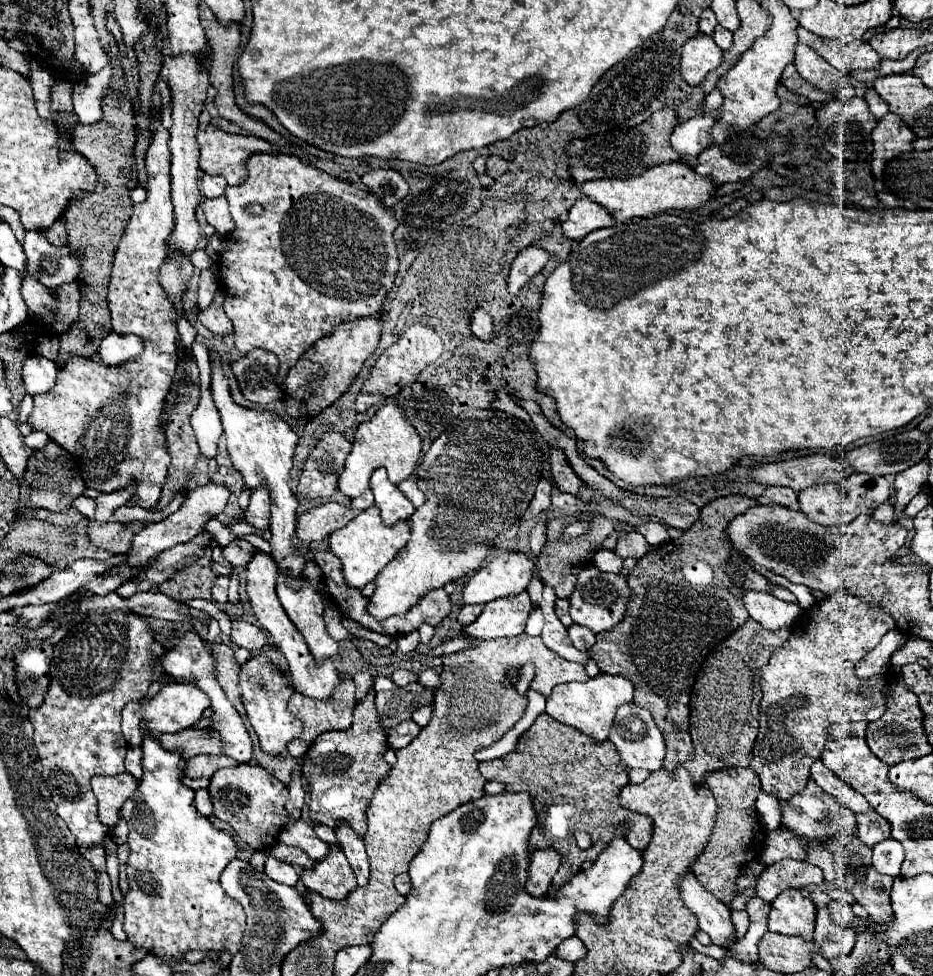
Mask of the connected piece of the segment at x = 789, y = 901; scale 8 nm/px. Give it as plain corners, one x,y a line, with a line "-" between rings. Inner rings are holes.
785,889
769,911
769,931
781,935
801,935
813,939
815,929
815,905
803,897
797,889

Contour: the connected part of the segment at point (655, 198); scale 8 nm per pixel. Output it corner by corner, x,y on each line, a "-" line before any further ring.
675,161
675,163
661,163
655,165
651,169
647,169
641,177
633,177
633,179
593,179
593,181
585,181
581,185
581,191
597,201
599,205
607,207
607,211
617,219
617,221
629,221
633,217
653,217
657,213
665,213
665,211
673,211
673,209
699,209
705,203
711,201
711,197
715,195
717,185
709,179
703,177
699,173
693,171
693,167

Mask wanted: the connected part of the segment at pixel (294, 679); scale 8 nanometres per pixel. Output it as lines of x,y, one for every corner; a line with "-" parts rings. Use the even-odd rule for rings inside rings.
255,553
253,561
249,561
249,565
247,565
247,579
249,579
247,595
249,595
251,607
255,611
255,617
257,617
259,625
267,633
271,633
275,647
287,657
291,683
293,683
295,691
307,695
307,697
313,697
313,699
329,699
335,685
339,685
339,673
329,659
323,659
321,663
317,663
313,659
313,655
307,651
307,643
305,643
303,635
293,627
289,617
285,617
285,611
281,609
281,603
277,601
277,593
275,593
275,579
277,579
275,561
271,561
271,557
267,553

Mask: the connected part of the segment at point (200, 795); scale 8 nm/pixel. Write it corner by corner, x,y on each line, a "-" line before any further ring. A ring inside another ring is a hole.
199,789
195,793
195,807
205,817
211,817
213,815
213,803
211,803
211,795
209,795
207,789

